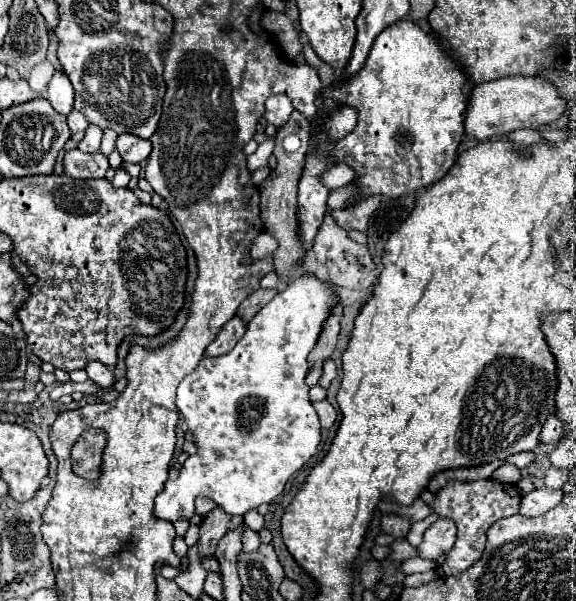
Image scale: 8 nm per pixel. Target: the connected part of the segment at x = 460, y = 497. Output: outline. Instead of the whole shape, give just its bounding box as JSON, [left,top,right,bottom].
[434,480,520,577]

